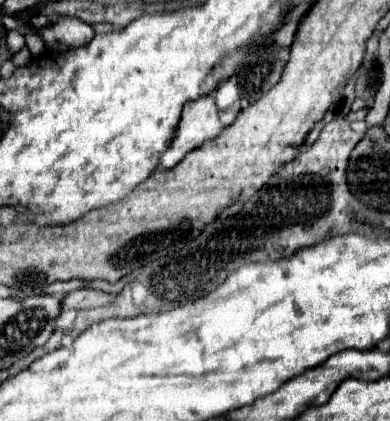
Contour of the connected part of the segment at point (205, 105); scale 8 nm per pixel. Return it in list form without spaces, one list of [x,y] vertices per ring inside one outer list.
[[[211,95],[199,97],[197,101],[189,101],[183,107],[181,123],[177,127],[171,147],[161,159],[161,167],[175,167],[187,153],[199,149],[205,141],[217,139],[223,129],[225,127],[219,119],[219,107]]]

